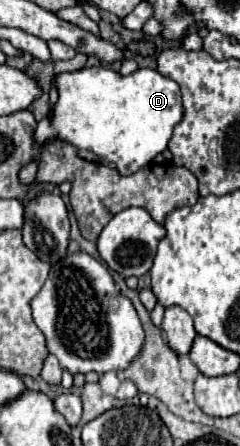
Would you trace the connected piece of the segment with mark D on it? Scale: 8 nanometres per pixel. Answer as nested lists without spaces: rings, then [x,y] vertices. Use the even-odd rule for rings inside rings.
[[[92,66],[56,76],[56,86],[60,98],[54,106],[54,118],[38,122],[34,140],[44,142],[56,136],[74,144],[84,160],[112,162],[124,176],[134,174],[162,154],[168,148],[174,126],[184,116],[180,86],[150,68],[122,76],[106,66]]]

